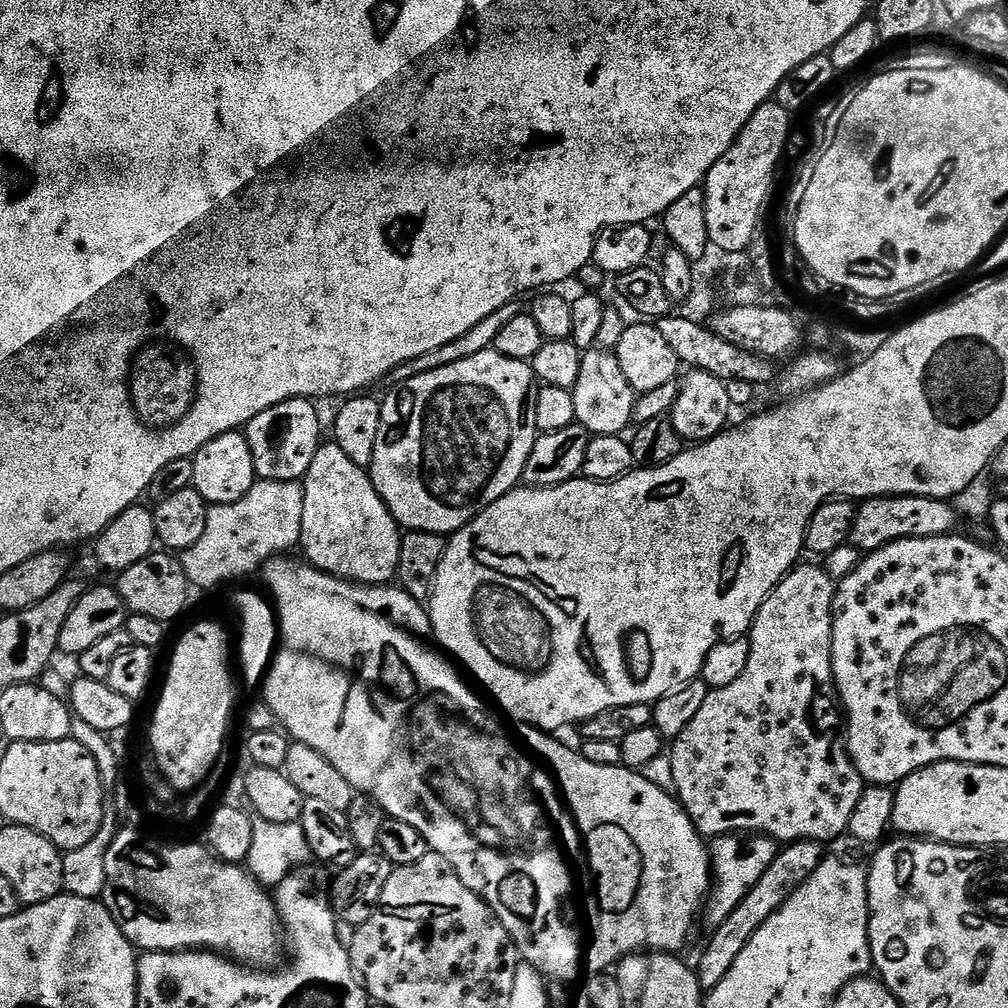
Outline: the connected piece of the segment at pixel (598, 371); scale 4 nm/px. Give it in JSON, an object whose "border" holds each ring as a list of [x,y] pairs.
{"border":[[[597,347],[585,351],[582,370],[571,393],[576,407],[576,423],[593,436],[618,436],[629,431],[628,423],[631,425],[636,415],[637,393],[626,382],[626,374],[622,374],[622,366],[618,366],[615,351]]]}

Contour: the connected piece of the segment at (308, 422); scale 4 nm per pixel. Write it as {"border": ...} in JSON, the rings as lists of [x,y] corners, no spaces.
{"border":[[[311,399],[287,400],[273,408],[262,410],[246,426],[250,454],[254,458],[254,470],[261,480],[303,481],[314,454],[318,454],[322,443],[320,416]]]}

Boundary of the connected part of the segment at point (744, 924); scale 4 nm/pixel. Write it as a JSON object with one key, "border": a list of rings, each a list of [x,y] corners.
{"border":[[[797,840],[777,851],[774,862],[770,862],[770,870],[766,870],[766,874],[758,878],[758,886],[754,886],[754,890],[750,890],[750,894],[746,894],[746,898],[738,902],[738,910],[734,910],[734,914],[730,914],[730,918],[726,918],[726,922],[722,922],[722,926],[711,933],[712,941],[708,944],[708,950],[701,956],[700,964],[698,963],[701,989],[716,988],[718,982],[722,982],[726,974],[730,974],[730,966],[738,962],[738,954],[746,950],[750,938],[754,938],[766,918],[778,911],[794,894],[794,890],[805,884],[810,874],[814,874],[814,870],[818,870],[818,866],[826,858],[824,848],[825,845],[819,840]]]}

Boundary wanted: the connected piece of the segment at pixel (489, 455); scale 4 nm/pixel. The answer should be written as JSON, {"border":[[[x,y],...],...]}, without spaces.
{"border":[[[494,350],[479,352],[470,358],[462,358],[462,362],[454,362],[450,366],[442,366],[438,370],[430,370],[426,374],[418,374],[406,382],[389,387],[389,392],[382,396],[382,426],[378,426],[378,442],[374,442],[374,458],[370,465],[372,485],[378,490],[380,497],[386,502],[390,514],[396,519],[401,529],[414,532],[439,532],[451,534],[460,531],[468,521],[475,518],[485,508],[502,498],[521,483],[524,467],[536,445],[536,394],[538,381],[531,363],[506,358]]]}

